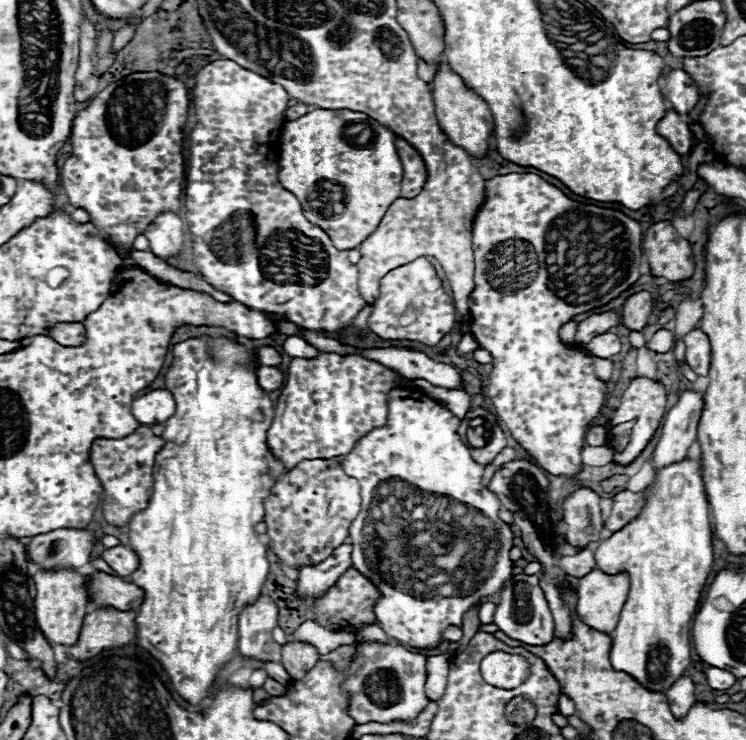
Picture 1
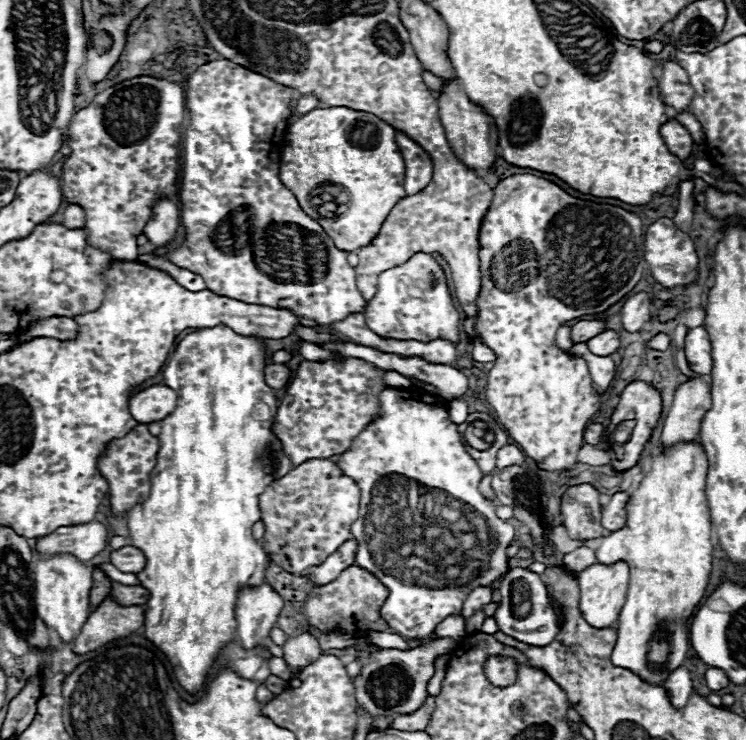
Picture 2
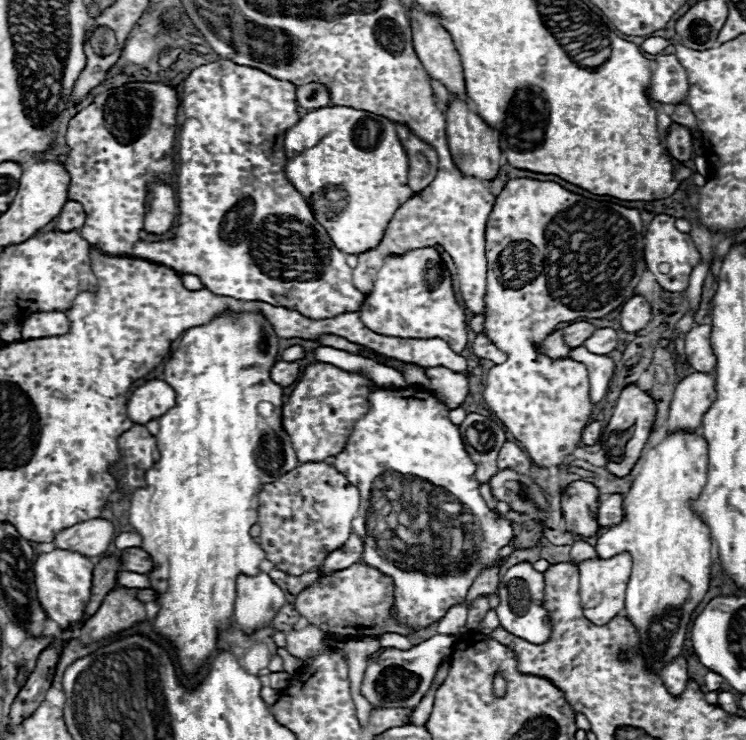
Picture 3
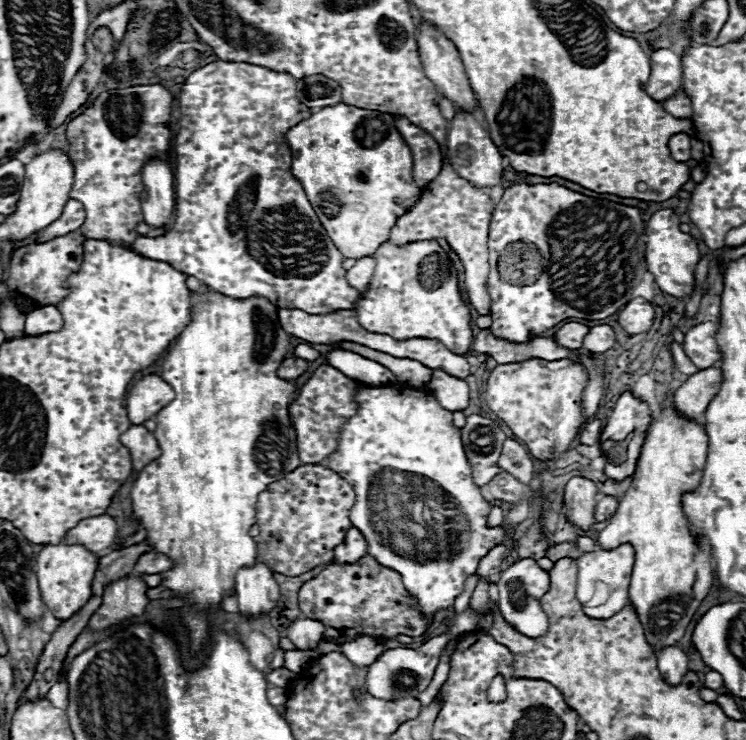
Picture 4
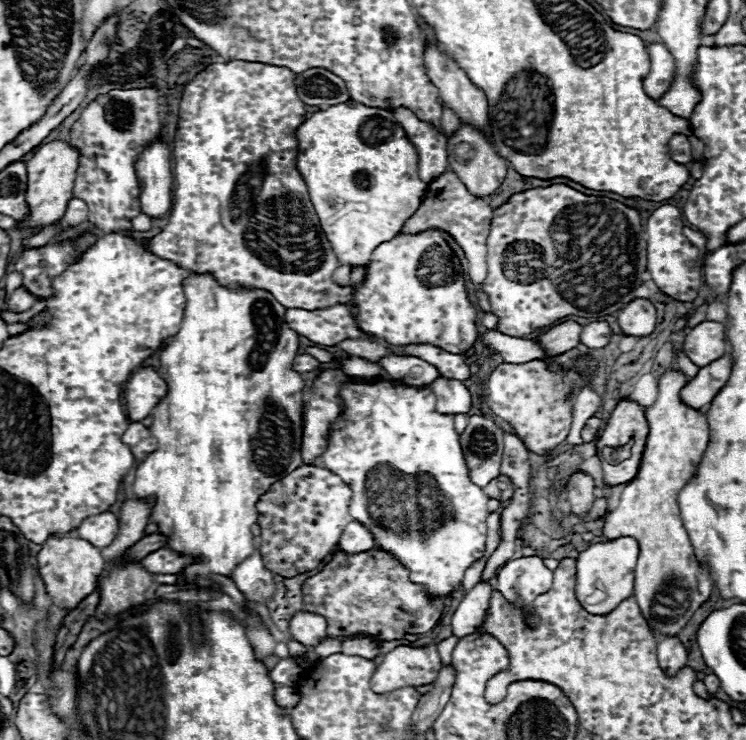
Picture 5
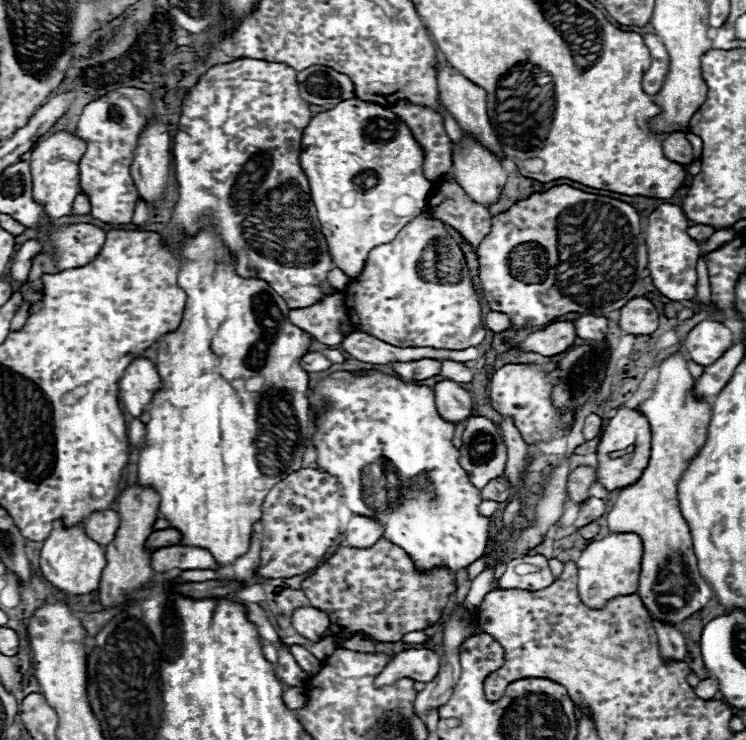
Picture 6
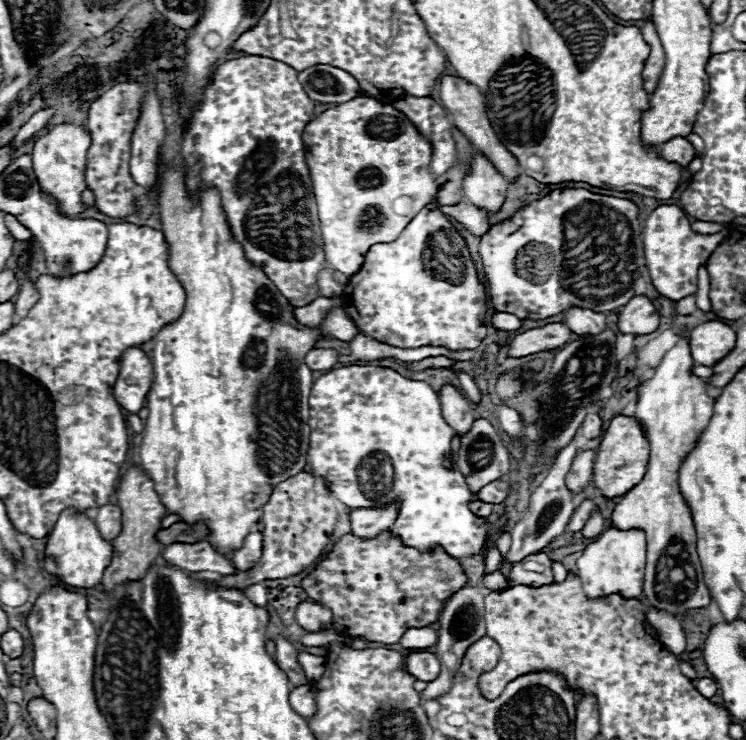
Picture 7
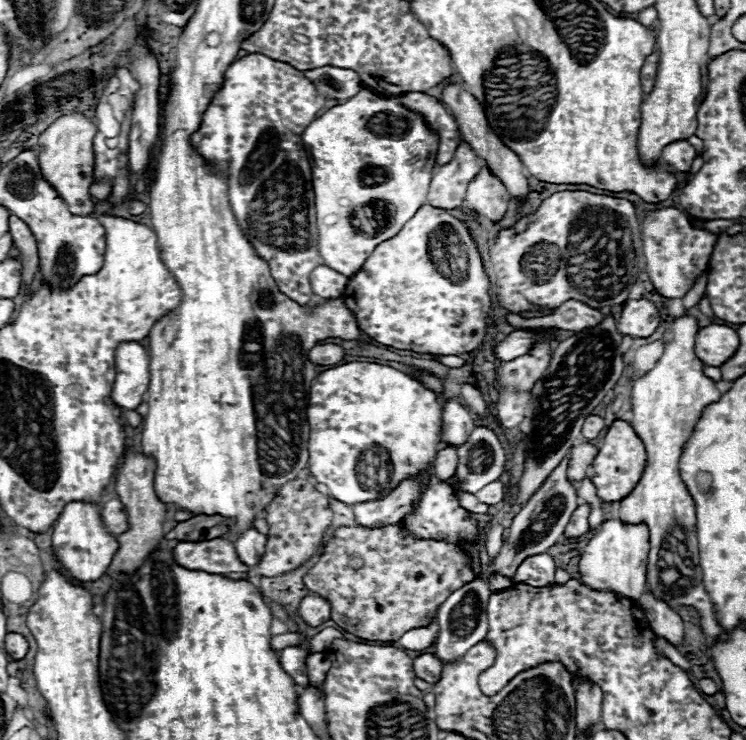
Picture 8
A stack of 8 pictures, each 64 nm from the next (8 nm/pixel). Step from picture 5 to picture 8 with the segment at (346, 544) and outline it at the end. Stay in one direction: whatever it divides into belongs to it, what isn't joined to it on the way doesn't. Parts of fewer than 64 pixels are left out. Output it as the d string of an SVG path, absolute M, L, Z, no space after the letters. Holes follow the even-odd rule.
M406 480L382 500L354 504L352 510L356 516L356 524L364 528L384 528L390 524L398 524L402 516L412 510L412 504L418 496L418 484Z

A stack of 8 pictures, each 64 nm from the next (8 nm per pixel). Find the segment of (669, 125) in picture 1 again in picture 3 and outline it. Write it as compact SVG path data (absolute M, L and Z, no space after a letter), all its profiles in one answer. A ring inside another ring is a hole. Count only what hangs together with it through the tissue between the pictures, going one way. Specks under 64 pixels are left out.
M672 124L672 128L668 128L668 136L666 136L666 144L670 154L684 162L692 158L692 134L688 128L680 126L680 124Z

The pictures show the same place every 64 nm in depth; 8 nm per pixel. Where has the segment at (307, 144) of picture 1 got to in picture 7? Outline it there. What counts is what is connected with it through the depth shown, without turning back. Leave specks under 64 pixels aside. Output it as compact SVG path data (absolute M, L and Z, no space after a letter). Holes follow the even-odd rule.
M362 94L316 116L310 124L306 124L302 142L318 206L326 258L332 268L350 278L362 268L366 252L372 244L396 240L396 236L406 228L416 212L430 204L428 188L432 188L432 174L428 164L432 158L432 146L418 134L418 130L402 112L394 110L390 104L382 104ZM372 208L376 210L376 224L364 226L364 216Z

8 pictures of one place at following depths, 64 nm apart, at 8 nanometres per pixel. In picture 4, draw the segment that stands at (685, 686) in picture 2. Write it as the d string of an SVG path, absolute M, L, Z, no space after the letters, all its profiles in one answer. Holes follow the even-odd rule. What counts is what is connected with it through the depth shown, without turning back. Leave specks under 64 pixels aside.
M676 646L676 648L664 648L658 654L658 668L664 680L672 686L682 684L682 678L688 672L688 656Z

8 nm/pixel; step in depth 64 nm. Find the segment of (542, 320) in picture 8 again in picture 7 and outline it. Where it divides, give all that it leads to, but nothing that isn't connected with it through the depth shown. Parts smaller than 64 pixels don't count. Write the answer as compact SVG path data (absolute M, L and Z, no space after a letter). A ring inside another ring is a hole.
M568 308L562 314L564 314L564 324L578 336L596 336L606 328L606 316L592 310ZM496 312L492 316L492 326L496 330L518 330L522 326L522 322L516 316L508 314L508 312Z

